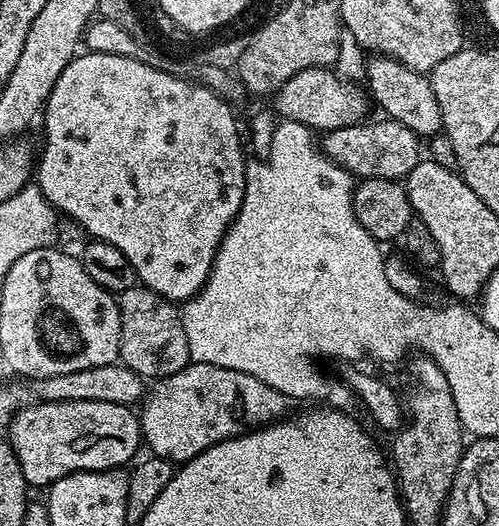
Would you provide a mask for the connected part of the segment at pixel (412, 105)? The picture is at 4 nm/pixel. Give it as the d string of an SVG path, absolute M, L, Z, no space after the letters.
M375 56L367 63L365 86L374 105L376 102L387 113L384 115L390 121L405 124L405 128L418 134L420 139L430 139L431 135L442 131L441 108L437 104L437 96L433 96L431 79L426 73L409 68L392 58Z

